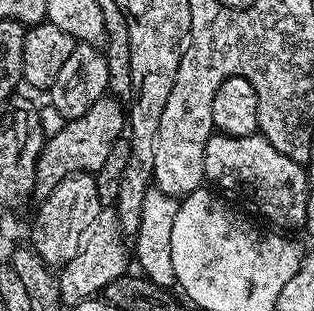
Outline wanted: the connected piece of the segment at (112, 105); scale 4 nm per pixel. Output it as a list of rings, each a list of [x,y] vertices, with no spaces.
[[[107,97],[105,101],[92,104],[88,112],[79,118],[71,118],[60,132],[45,139],[42,155],[38,158],[38,185],[37,189],[43,195],[52,192],[60,180],[66,175],[75,172],[97,172],[108,159],[113,145],[123,137],[128,126],[128,110],[116,99]]]

